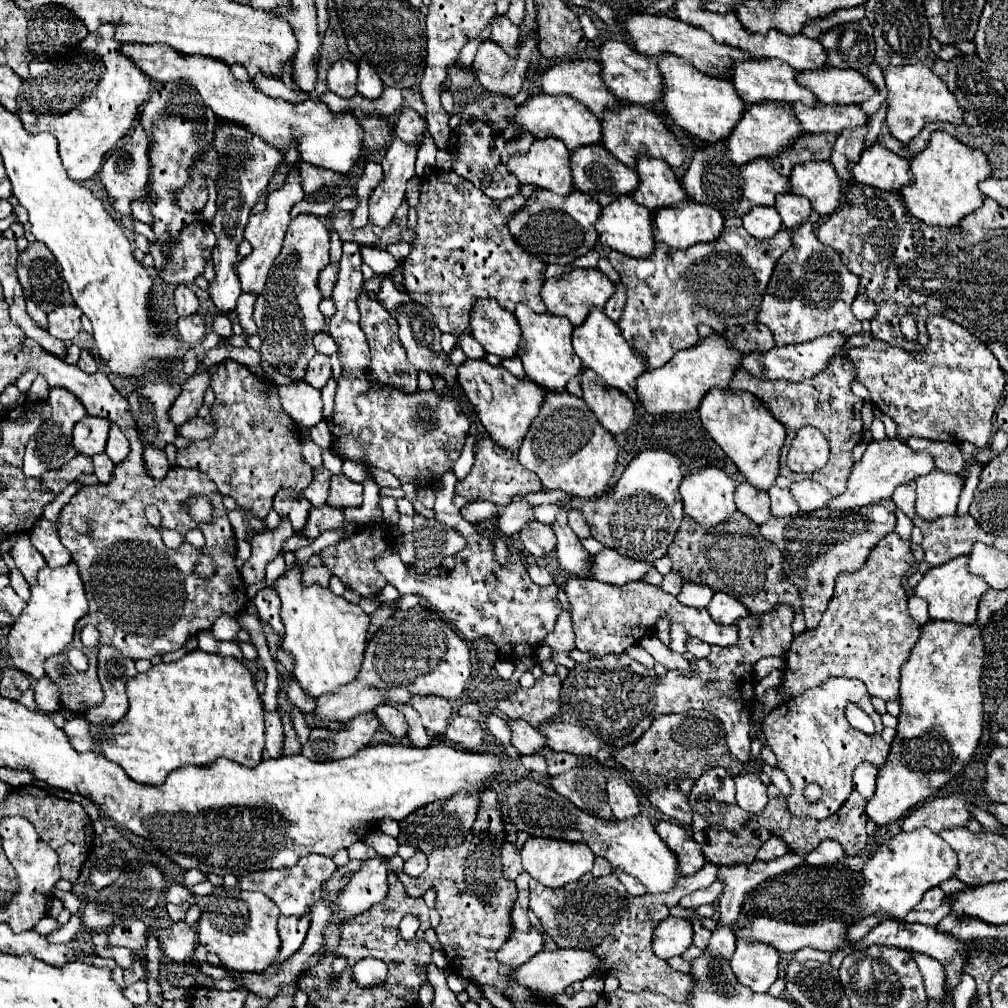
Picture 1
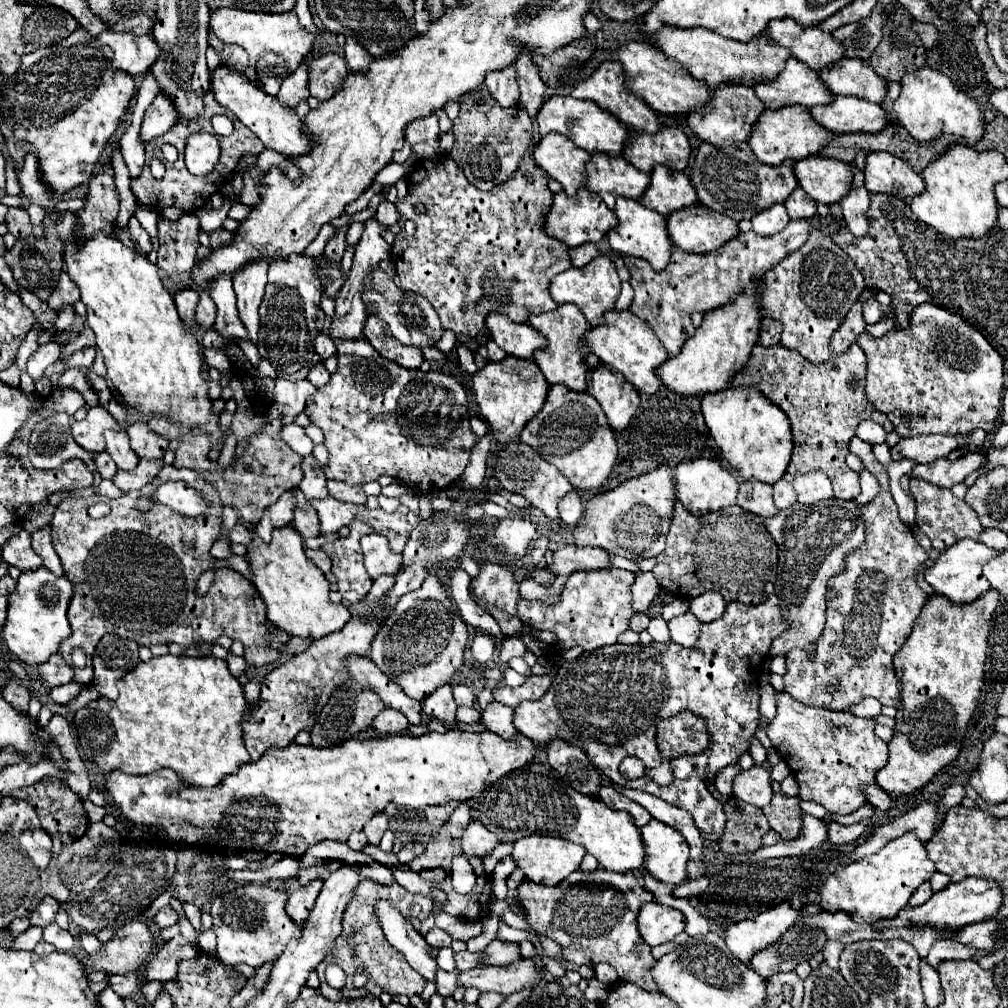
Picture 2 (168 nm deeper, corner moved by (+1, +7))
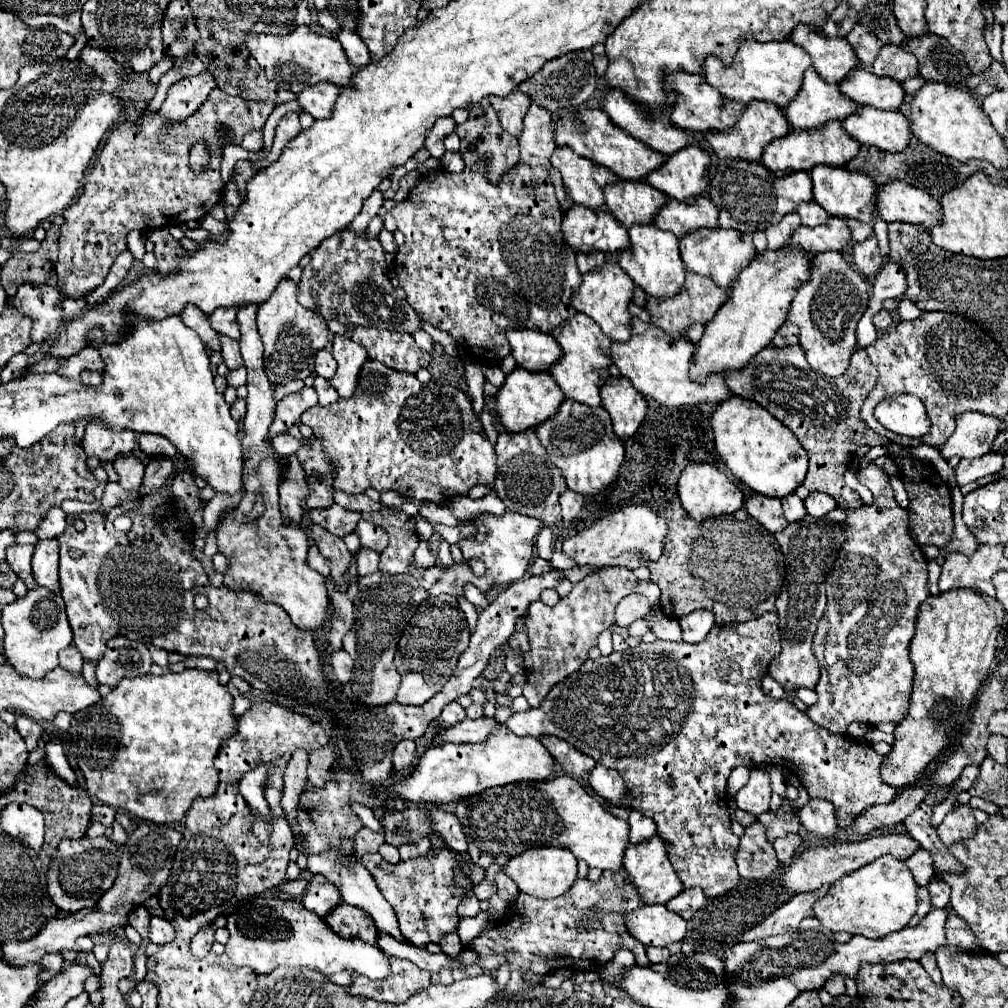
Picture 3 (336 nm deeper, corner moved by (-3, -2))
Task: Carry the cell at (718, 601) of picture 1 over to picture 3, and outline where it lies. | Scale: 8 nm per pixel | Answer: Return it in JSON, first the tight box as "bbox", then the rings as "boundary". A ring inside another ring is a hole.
{"bbox":[678,610,714,642],"boundary":[[[696,610],[696,612],[680,618],[678,624],[682,628],[684,642],[700,642],[706,638],[710,628],[714,626],[714,616],[710,610]]]}

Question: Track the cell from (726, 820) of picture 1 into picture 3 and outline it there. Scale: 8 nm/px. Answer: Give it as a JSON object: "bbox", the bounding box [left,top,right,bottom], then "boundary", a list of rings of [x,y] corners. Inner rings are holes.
{"bbox":[736,824,778,880],"boundary":[[[752,824],[746,828],[746,834],[740,838],[740,848],[736,854],[738,872],[744,880],[760,880],[778,868],[776,852],[766,840],[764,826]]]}

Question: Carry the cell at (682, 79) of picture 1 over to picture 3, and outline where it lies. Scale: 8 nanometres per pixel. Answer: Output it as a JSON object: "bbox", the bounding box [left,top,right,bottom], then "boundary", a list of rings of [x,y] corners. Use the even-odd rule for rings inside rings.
{"bbox":[706,102,792,162],"boundary":[[[752,102],[744,110],[742,118],[736,122],[736,126],[728,132],[708,132],[706,138],[714,152],[718,154],[720,160],[748,160],[748,162],[758,162],[762,156],[762,150],[766,144],[770,144],[776,138],[786,136],[792,130],[788,120],[784,120],[784,112],[780,112],[778,106],[768,104],[768,102]]]}

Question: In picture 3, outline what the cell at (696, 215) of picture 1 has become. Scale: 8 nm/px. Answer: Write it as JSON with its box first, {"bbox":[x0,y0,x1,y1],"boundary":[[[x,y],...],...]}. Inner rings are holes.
{"bbox":[680,228,756,288],"boundary":[[[700,228],[684,238],[680,238],[680,256],[690,272],[710,276],[720,288],[730,288],[732,282],[738,278],[740,270],[746,268],[754,256],[756,248],[752,244],[752,236],[746,232],[736,232],[736,230],[708,230]]]}

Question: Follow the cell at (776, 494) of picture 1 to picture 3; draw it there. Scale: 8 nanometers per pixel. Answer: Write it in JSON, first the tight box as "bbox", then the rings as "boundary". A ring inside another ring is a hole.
{"bbox":[782,494,806,522],"boundary":[[[796,494],[782,498],[782,506],[784,506],[784,516],[788,522],[796,522],[796,520],[802,520],[806,516],[804,502]]]}

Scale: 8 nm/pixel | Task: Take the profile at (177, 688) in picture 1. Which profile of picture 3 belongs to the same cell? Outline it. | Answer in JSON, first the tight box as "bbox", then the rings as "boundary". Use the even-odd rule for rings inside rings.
{"bbox":[68,670,236,824],"boundary":[[[184,670],[180,674],[124,678],[102,702],[88,706],[72,716],[68,730],[68,754],[84,774],[86,790],[92,798],[116,810],[126,810],[142,820],[156,824],[180,822],[194,798],[212,796],[218,788],[214,758],[220,742],[236,732],[232,696],[218,684],[218,672]]]}

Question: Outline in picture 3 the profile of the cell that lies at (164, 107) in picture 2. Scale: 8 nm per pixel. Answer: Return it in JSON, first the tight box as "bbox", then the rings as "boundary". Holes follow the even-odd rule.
{"bbox":[160,70,216,120],"boundary":[[[208,70],[200,72],[198,76],[184,78],[170,86],[166,100],[160,108],[160,114],[168,120],[184,120],[200,108],[200,104],[208,98],[208,94],[214,88],[216,88],[216,78]]]}

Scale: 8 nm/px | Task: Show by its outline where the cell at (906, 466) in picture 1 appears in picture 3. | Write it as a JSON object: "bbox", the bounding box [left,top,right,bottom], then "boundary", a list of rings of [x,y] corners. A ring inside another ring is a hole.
{"bbox":[940,412,1002,458],"boundary":[[[964,412],[964,416],[958,416],[954,434],[946,440],[944,446],[940,446],[942,458],[978,458],[990,452],[990,444],[1000,432],[1002,420],[996,420],[994,416],[984,416],[980,412]]]}

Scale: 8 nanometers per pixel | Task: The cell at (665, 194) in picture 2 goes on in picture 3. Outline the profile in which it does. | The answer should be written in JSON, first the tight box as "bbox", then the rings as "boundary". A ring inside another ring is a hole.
{"bbox":[654,196,718,236],"boundary":[[[696,196],[688,202],[668,200],[654,224],[674,236],[684,236],[684,232],[692,232],[692,228],[718,228],[718,212],[706,196]]]}

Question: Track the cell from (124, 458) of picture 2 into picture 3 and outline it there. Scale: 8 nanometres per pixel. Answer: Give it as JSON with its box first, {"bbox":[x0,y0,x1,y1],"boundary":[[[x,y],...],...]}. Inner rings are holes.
{"bbox":[114,456,144,490],"boundary":[[[118,456],[114,460],[114,468],[120,476],[118,484],[126,490],[138,490],[144,478],[144,464],[136,456]]]}

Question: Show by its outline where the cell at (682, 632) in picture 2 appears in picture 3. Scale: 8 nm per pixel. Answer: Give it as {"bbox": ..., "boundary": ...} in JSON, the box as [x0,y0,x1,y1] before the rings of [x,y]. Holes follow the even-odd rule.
{"bbox":[644,610,682,640],"boundary":[[[650,610],[646,616],[644,616],[646,624],[650,626],[650,630],[656,634],[656,638],[660,640],[682,640],[682,632],[680,632],[680,624],[676,618],[670,618],[670,616],[656,616],[654,610]]]}

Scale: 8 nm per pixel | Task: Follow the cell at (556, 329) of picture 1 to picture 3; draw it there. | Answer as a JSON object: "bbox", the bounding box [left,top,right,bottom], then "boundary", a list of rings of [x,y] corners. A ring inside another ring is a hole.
{"bbox":[550,312,612,406],"boundary":[[[580,312],[576,316],[572,316],[570,320],[566,320],[564,324],[560,324],[560,328],[556,328],[552,332],[552,336],[562,346],[564,356],[556,364],[552,364],[550,374],[554,376],[554,380],[566,394],[566,398],[578,400],[588,406],[600,406],[602,404],[600,388],[610,378],[608,368],[612,364],[612,360],[604,354],[608,354],[612,340],[600,332],[600,326],[596,322],[592,322],[588,316],[584,316]]]}

